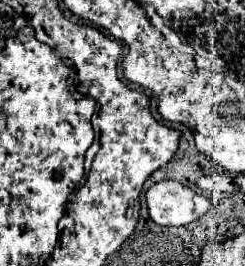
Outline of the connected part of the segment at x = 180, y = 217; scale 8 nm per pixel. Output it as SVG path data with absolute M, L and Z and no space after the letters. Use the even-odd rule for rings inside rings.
M156 182L146 192L150 218L160 226L184 226L204 216L214 203L208 196L194 192L180 182Z

